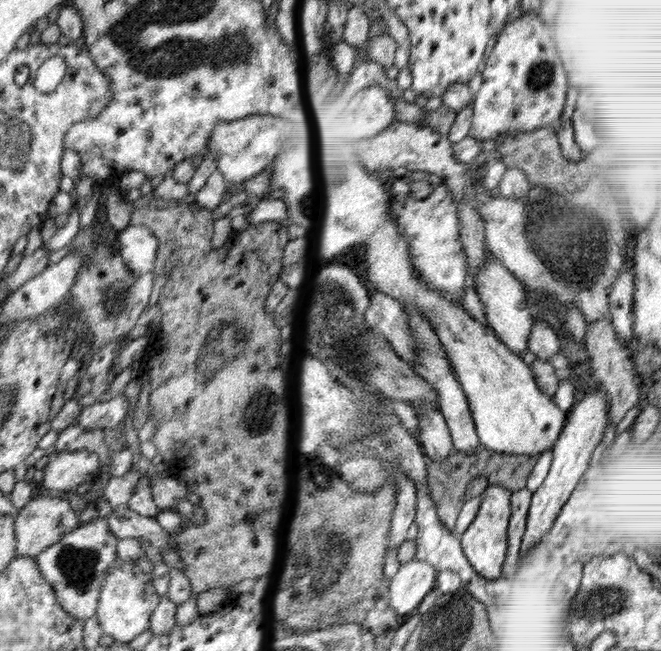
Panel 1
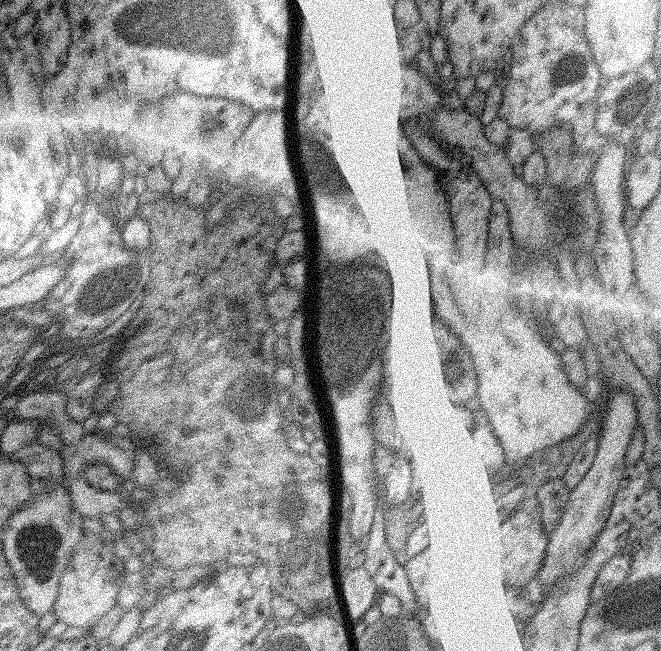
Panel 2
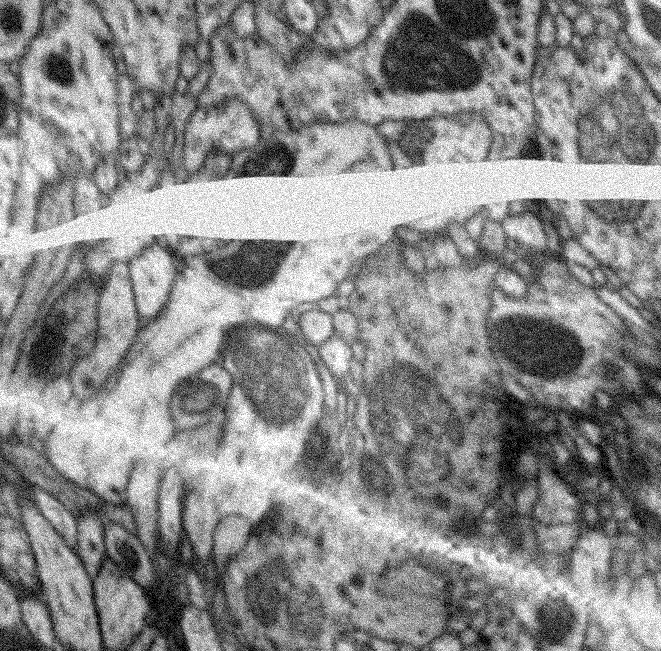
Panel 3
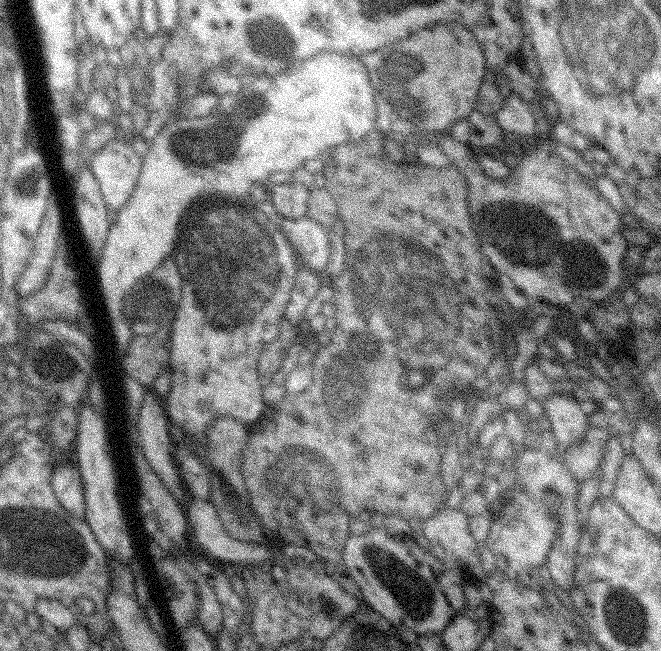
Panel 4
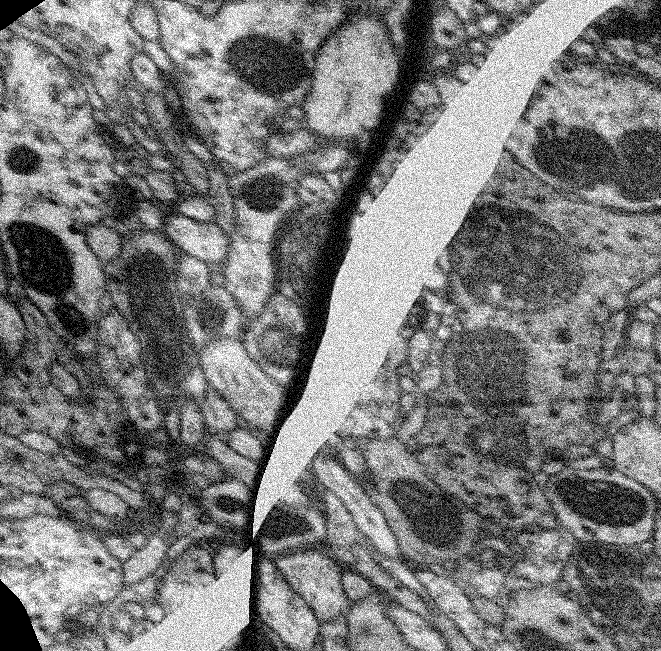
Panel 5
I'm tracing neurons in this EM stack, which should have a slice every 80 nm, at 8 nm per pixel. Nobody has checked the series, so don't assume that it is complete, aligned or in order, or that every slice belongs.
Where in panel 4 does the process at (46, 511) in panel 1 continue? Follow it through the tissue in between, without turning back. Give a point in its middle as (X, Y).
(568, 425)

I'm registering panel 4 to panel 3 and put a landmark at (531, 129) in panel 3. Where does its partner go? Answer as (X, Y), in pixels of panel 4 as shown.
(520, 47)

